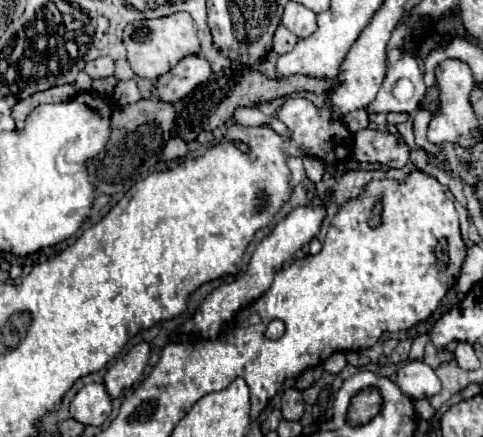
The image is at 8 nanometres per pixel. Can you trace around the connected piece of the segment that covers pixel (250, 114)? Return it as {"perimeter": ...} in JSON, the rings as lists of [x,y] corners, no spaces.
{"perimeter":[[[238,108],[236,114],[234,114],[234,120],[242,126],[266,126],[270,130],[274,130],[278,136],[284,136],[284,138],[292,138],[292,132],[290,128],[286,128],[284,122],[280,122],[278,118],[274,116],[268,116],[264,114],[260,108]]]}

